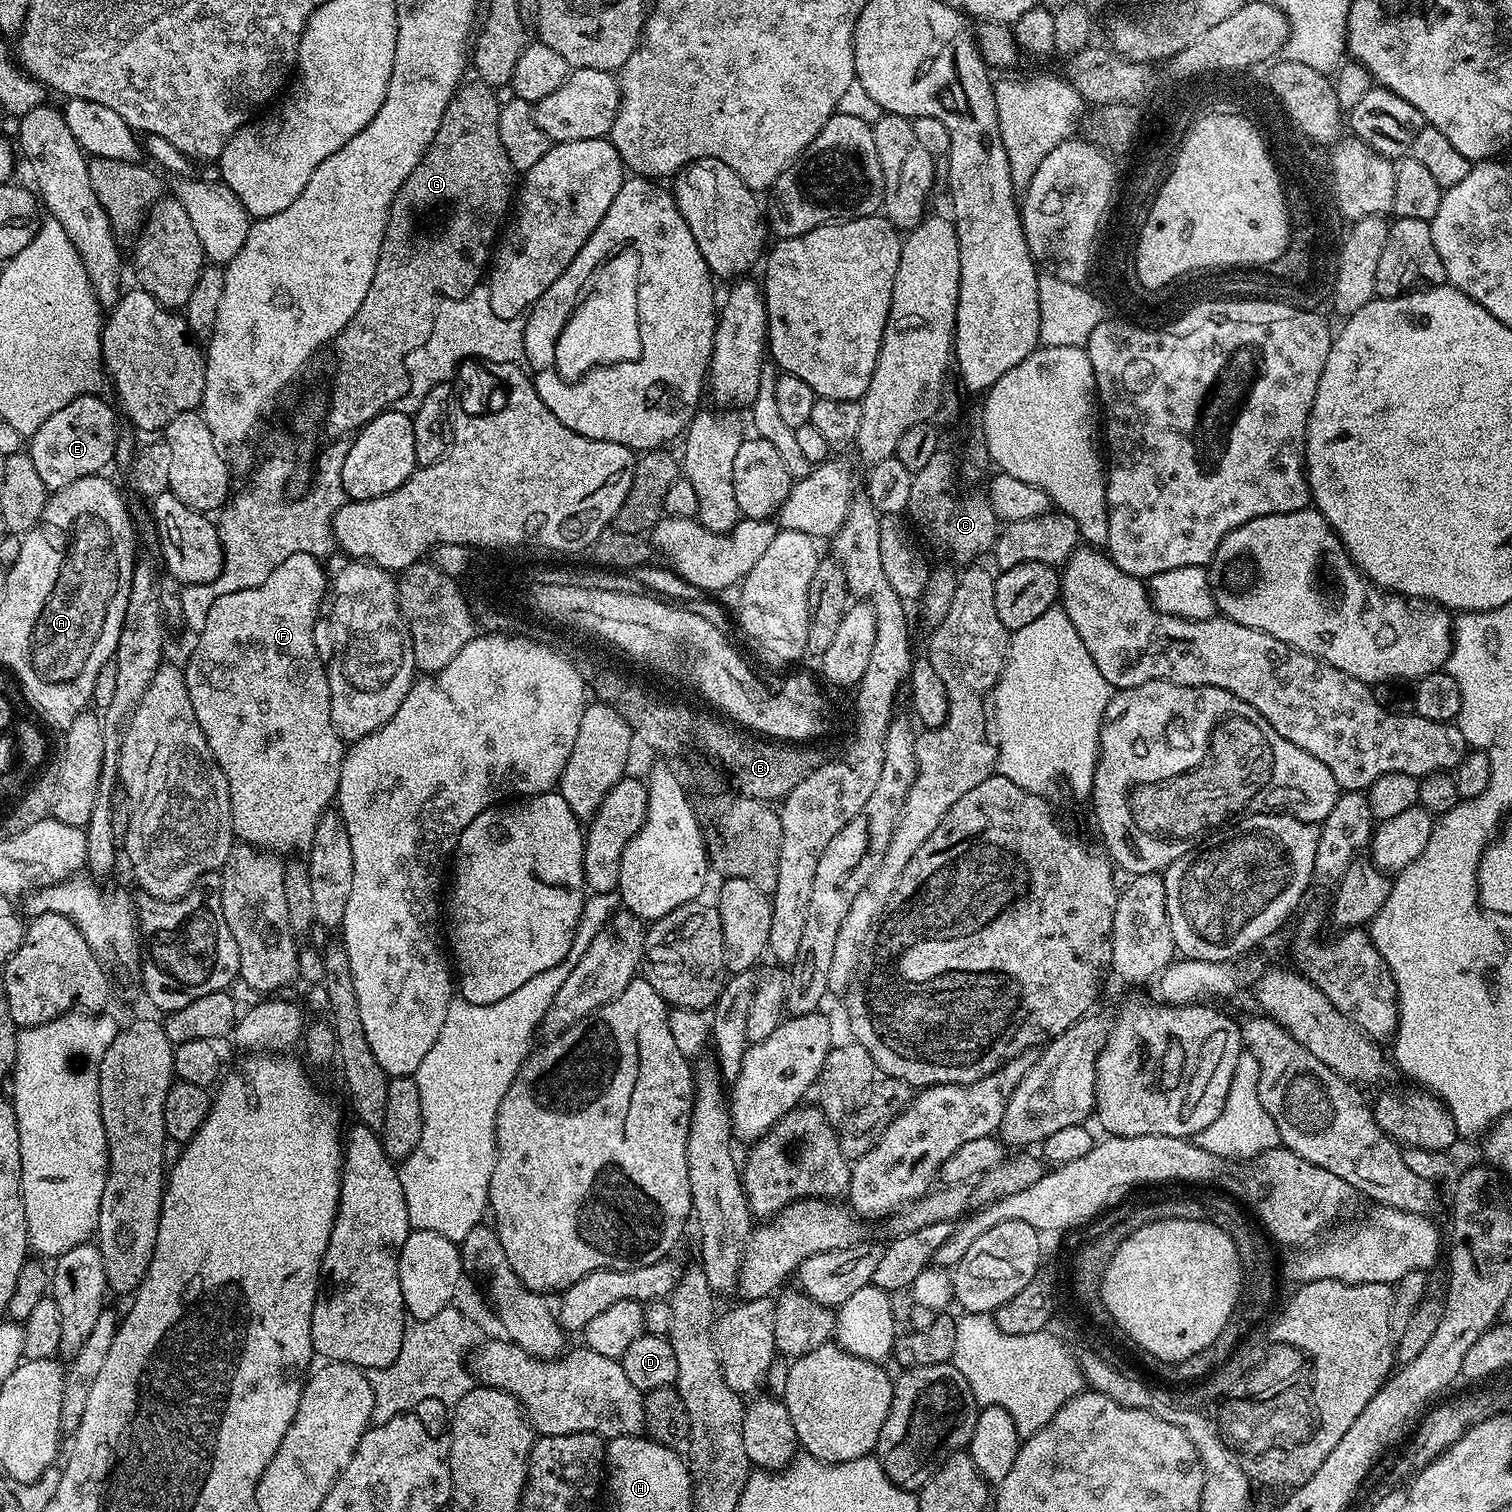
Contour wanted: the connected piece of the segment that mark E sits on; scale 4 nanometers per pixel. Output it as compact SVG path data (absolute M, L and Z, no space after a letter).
M100 394L79 396L70 402L70 406L62 406L58 414L50 414L50 418L38 426L30 438L29 444L32 445L27 445L26 451L49 493L58 491L62 486L70 486L70 482L78 482L78 478L103 473L104 467L115 461L118 429L117 409L113 408Z

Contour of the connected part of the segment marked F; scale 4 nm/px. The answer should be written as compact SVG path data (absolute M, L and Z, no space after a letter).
M296 553L291 554L290 558L286 559L286 562L282 562L280 566L275 567L274 572L270 574L266 582L263 582L260 586L255 586L254 589L239 590L232 594L225 594L220 598L216 598L213 601L213 605L210 606L209 614L206 616L206 626L195 637L196 649L192 652L192 657L188 660L188 665L183 665L182 671L184 674L184 681L186 682L186 690L188 691L188 697L190 698L190 706L194 706L194 718L198 718L198 726L202 726L202 734L206 734L206 742L210 746L210 750L214 754L214 758L218 762L218 766L226 774L226 786L230 790L230 806L232 807L232 831L237 841L252 845L252 847L266 852L275 854L284 854L282 852L292 852L288 854L296 854L299 850L307 849L314 838L314 830L318 826L321 816L325 812L329 811L330 805L336 799L336 791L338 790L338 782L340 781L340 775L342 774L342 762L344 761L344 754L346 751L346 741L340 732L334 726L332 721L332 703L330 702L330 686L328 685L328 669L325 661L316 653L316 647L314 646L314 626L318 617L321 615L320 603L325 603L326 593L330 588L330 576L329 573L324 573L323 563L319 559L311 556L308 553Z

